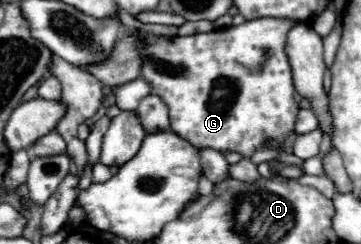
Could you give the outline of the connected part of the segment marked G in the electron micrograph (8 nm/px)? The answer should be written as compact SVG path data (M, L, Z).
M256 18L240 26L192 36L166 38L156 34L140 34L138 46L142 78L150 84L152 94L156 94L170 108L170 130L188 140L196 150L212 148L222 154L238 152L244 158L250 158L256 150L272 148L272 142L284 146L286 138L294 134L294 120L300 110L292 96L292 72L284 52L286 34L292 26L292 20Z

